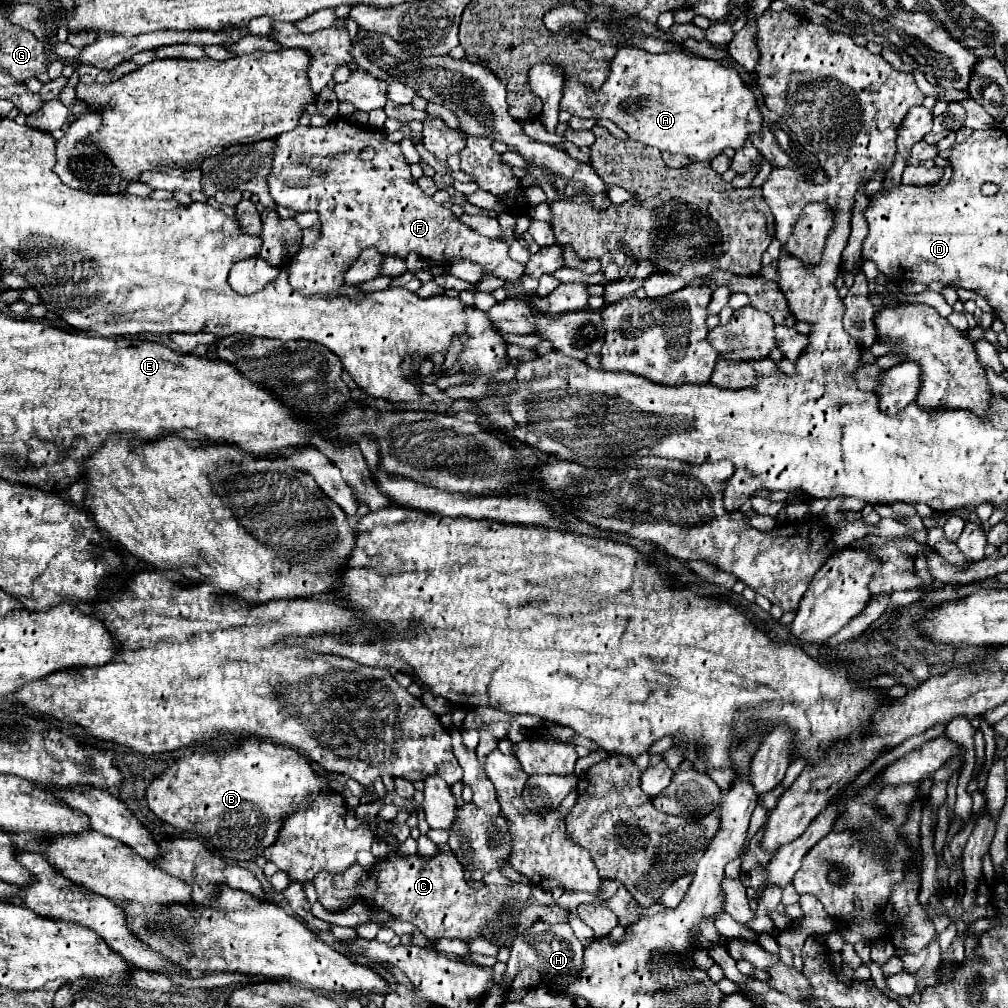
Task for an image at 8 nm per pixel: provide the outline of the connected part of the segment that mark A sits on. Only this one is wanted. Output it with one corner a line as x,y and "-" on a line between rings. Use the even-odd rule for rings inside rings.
635,46
617,50
611,62
611,72
599,90
583,88
579,82
565,82
561,110
579,118
607,118
627,132
631,140
659,148
661,152
685,154
693,162
711,162
723,154
725,148
741,150
751,136
763,136
763,116
755,94
745,86
737,72
723,68
717,60
707,60
695,54
649,54

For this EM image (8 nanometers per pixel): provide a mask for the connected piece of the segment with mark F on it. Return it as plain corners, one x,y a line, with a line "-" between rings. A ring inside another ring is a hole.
335,118
327,126
297,126
291,132
279,134
273,140
273,164
267,176
267,186
271,198
285,208
293,208
295,212
315,210
319,214
319,224
323,238
309,248
301,248
295,256
295,262
289,266
289,284
301,292
303,296
315,294
331,294
343,286
343,270
351,260
359,256
359,250
367,246
375,246
383,256
399,256
405,258
409,252
419,254
421,258
429,258
435,262
453,262
467,258
471,262
481,264
483,274
493,274
503,280
517,280
523,274
523,264
513,262
509,258
509,246
495,238
485,238
465,226
449,208
435,204
431,196
427,196
417,182
411,178
409,162
401,154
399,144
391,144
381,130
365,128
349,124
345,118
-
371,146
375,150
375,158
363,162
359,154
-
321,168
331,168
327,178
319,176

